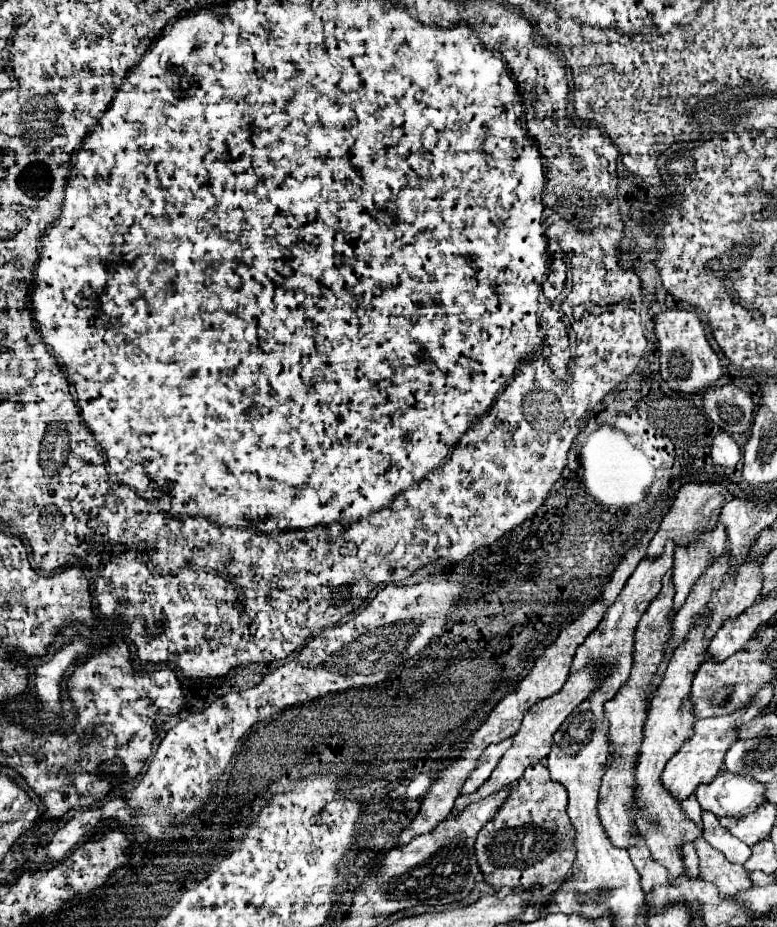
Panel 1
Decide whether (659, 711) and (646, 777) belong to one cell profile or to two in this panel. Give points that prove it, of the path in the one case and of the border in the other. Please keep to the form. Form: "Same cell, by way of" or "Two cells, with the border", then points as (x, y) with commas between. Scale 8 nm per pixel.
Same cell, by way of (652, 744)

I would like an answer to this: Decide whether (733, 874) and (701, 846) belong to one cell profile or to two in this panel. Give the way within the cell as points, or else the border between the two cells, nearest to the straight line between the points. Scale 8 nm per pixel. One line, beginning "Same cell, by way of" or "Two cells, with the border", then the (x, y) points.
Same cell, by way of (716, 858)

